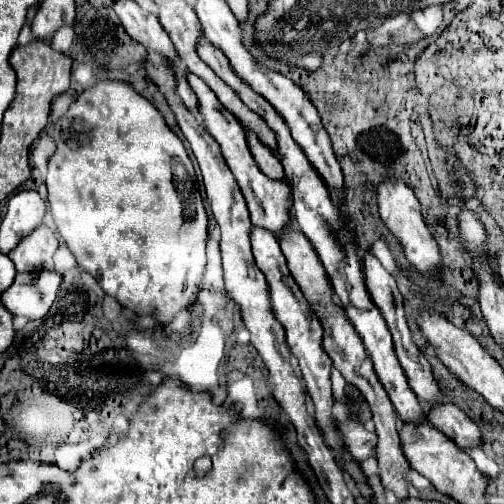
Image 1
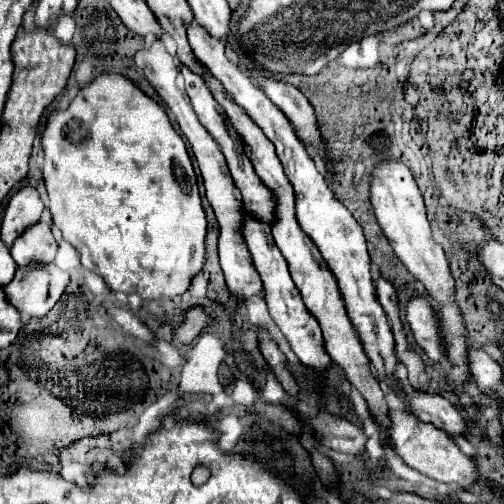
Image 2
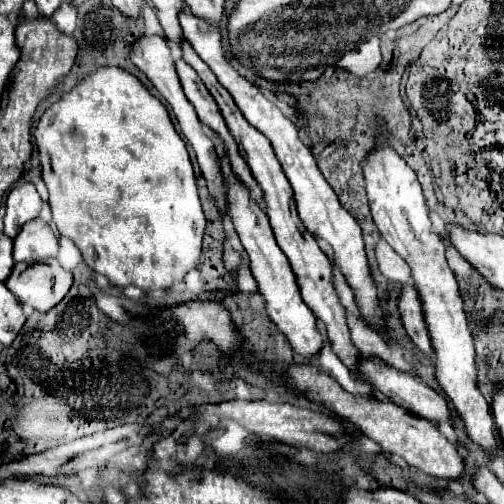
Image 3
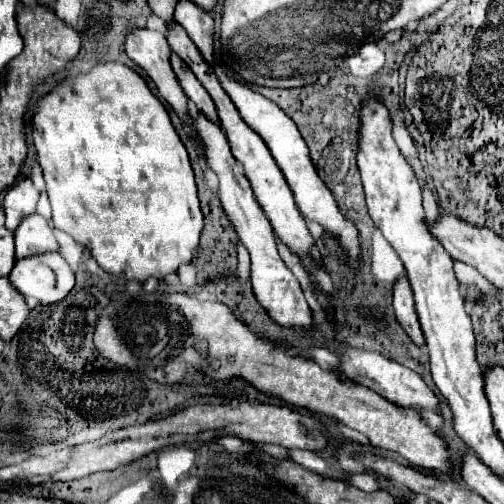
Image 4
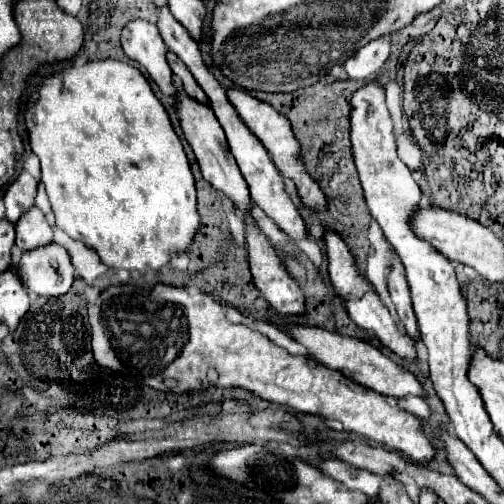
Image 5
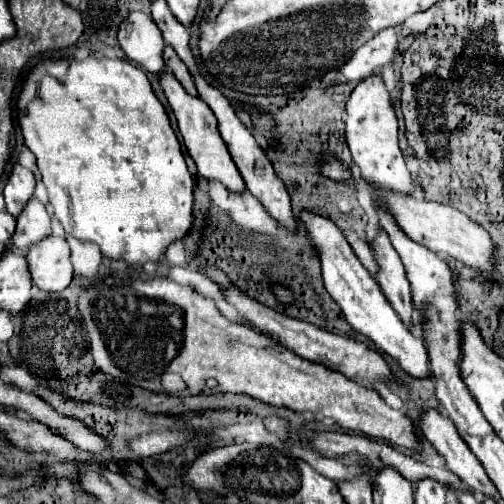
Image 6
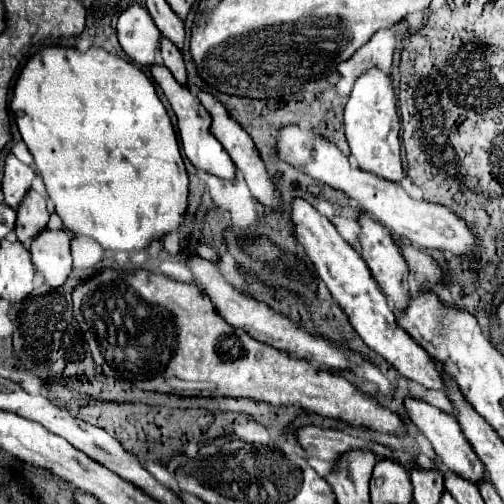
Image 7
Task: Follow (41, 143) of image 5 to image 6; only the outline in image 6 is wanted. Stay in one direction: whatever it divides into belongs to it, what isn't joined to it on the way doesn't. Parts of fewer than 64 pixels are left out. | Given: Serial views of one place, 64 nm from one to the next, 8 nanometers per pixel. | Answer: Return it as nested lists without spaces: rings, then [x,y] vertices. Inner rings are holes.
[[[86,58],[82,62],[78,60],[48,60],[48,62],[40,62],[24,80],[20,98],[18,98],[18,114],[20,116],[20,126],[22,126],[22,134],[26,138],[26,146],[36,154],[38,158],[38,170],[42,174],[42,182],[48,190],[48,198],[50,204],[54,206],[54,216],[58,218],[58,222],[64,226],[66,234],[78,238],[78,240],[86,240],[86,242],[94,242],[100,250],[102,256],[110,258],[110,260],[124,260],[130,266],[136,264],[146,264],[148,260],[158,262],[166,248],[172,242],[180,242],[188,236],[192,224],[194,224],[194,216],[192,216],[192,206],[194,206],[194,198],[192,198],[192,174],[188,172],[180,142],[170,126],[168,114],[162,106],[162,102],[156,98],[146,74],[136,68],[130,62],[124,60],[110,60],[110,58]]]

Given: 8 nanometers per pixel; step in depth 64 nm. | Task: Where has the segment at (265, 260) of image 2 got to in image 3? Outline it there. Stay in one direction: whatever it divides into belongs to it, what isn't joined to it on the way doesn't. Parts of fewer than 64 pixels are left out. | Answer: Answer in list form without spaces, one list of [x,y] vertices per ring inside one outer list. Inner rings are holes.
[[[214,134],[212,142],[216,146],[216,154],[220,154],[222,160],[222,170],[226,172],[226,184],[228,184],[228,216],[232,218],[232,224],[240,236],[240,242],[244,246],[244,250],[250,256],[250,270],[258,282],[258,292],[262,294],[262,298],[266,300],[266,312],[268,316],[274,320],[274,324],[278,326],[278,330],[288,338],[292,350],[302,356],[302,358],[316,358],[324,346],[324,338],[320,334],[320,330],[316,328],[316,316],[312,314],[312,310],[306,308],[298,284],[296,284],[296,276],[290,268],[290,262],[286,258],[286,254],[278,248],[268,216],[264,210],[260,210],[260,206],[256,204],[256,200],[252,200],[248,188],[244,184],[240,184],[240,180],[236,180],[236,176],[230,170],[228,164],[228,156],[224,152],[224,144],[222,140]]]

